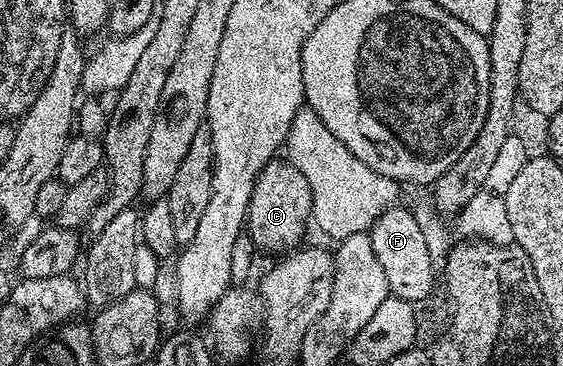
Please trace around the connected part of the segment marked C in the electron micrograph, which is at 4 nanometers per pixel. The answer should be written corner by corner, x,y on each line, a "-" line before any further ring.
274,157
259,173
255,181
255,187
251,193
249,202
249,218
247,220
247,234
253,240
254,248
265,251
281,251
288,253
302,246
301,238
305,235
305,226
308,228
313,214
313,202
311,201
311,185
307,185
307,177
295,169
295,165
290,163
288,158

